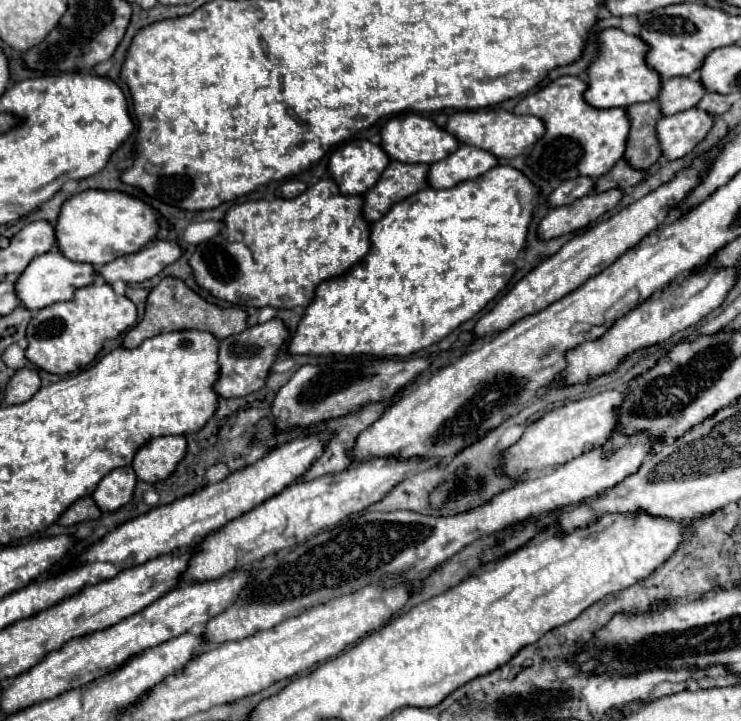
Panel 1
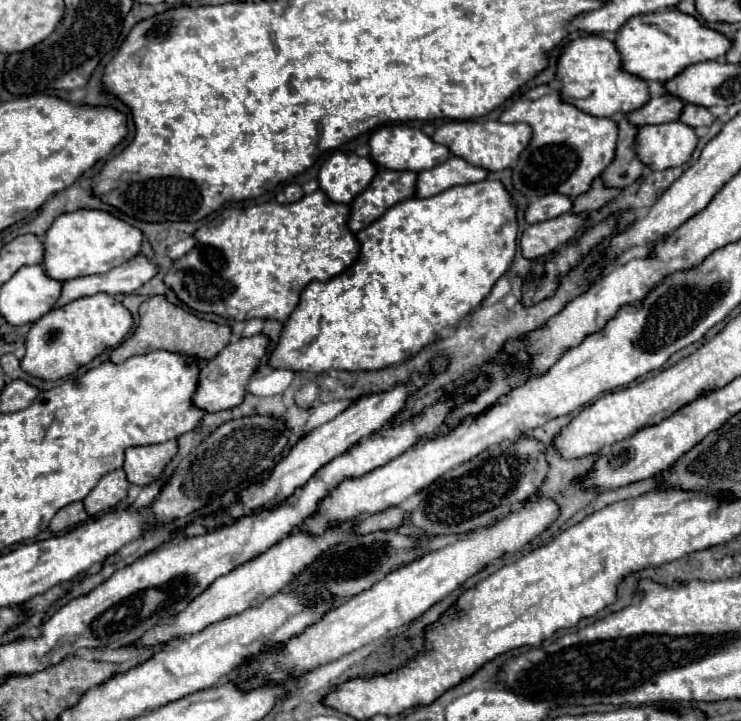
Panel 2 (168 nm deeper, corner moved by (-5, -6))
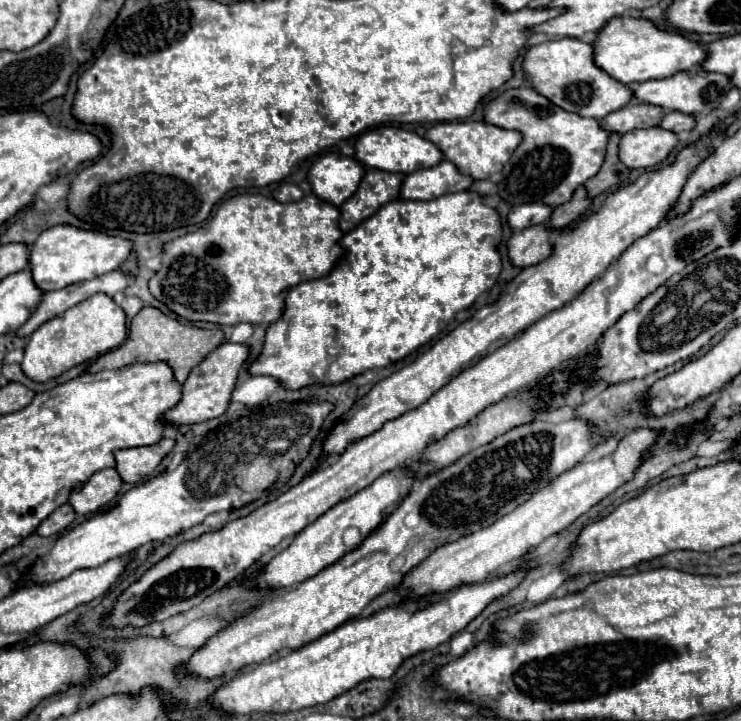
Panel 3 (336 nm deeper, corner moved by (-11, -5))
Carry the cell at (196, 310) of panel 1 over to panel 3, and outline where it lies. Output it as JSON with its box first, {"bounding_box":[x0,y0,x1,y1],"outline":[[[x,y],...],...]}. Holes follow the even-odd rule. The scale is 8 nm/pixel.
{"bounding_box":[88,306,224,382],"outline":[[[154,306],[142,308],[134,318],[130,326],[130,336],[126,342],[108,354],[102,354],[88,370],[90,372],[100,372],[100,370],[114,370],[122,368],[134,362],[158,362],[164,360],[174,368],[174,376],[178,382],[184,382],[188,374],[192,372],[194,366],[198,366],[212,350],[216,350],[224,342],[224,332],[220,328],[216,330],[204,330],[192,324],[182,324],[176,318],[164,314],[162,310]]]}

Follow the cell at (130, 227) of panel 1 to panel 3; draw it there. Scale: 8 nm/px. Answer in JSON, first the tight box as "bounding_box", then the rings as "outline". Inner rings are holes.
{"bounding_box":[30,224,134,292],"outline":[[[58,224],[44,230],[30,246],[30,268],[36,286],[44,292],[64,288],[68,284],[92,280],[106,272],[116,270],[132,252],[134,244],[120,236],[108,236],[106,232],[84,230],[72,224]]]}

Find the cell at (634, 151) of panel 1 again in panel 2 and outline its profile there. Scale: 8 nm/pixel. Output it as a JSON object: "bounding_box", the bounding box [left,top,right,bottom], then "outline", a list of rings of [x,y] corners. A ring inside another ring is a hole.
{"bounding_box":[600,117,646,189],"outline":[[[618,117],[618,143],[616,143],[616,157],[614,161],[602,171],[600,179],[606,187],[624,189],[632,185],[646,167],[638,163],[638,157],[634,155],[634,135],[638,133],[638,127],[632,123],[626,123],[624,117]]]}

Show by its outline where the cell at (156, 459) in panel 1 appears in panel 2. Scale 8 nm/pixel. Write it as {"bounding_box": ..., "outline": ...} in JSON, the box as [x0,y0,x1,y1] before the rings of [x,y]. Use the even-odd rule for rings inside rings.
{"bounding_box":[124,439,178,485],"outline":[[[170,439],[158,445],[144,445],[144,447],[130,447],[124,455],[124,473],[130,483],[134,485],[148,485],[156,479],[166,463],[176,455],[178,443]]]}

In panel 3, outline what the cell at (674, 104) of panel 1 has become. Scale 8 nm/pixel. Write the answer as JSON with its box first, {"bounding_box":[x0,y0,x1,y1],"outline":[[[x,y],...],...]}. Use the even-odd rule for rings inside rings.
{"bounding_box":[600,102,664,134],"outline":[[[630,102],[622,110],[608,114],[600,124],[610,132],[626,134],[636,128],[658,126],[660,118],[664,118],[664,110],[660,110],[660,106],[644,106],[644,102],[638,102],[638,104]]]}

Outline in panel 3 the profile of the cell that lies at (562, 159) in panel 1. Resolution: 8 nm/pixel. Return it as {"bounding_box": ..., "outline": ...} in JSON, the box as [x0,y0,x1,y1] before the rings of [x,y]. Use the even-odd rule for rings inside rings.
{"bounding_box":[484,86,610,206],"outline":[[[530,86],[506,90],[502,96],[492,100],[486,108],[484,122],[520,130],[524,134],[524,140],[504,166],[498,184],[500,196],[508,204],[544,202],[548,206],[560,206],[568,202],[576,188],[600,170],[604,162],[604,146],[608,146],[610,138],[610,132],[604,130],[598,120],[560,110]]]}

